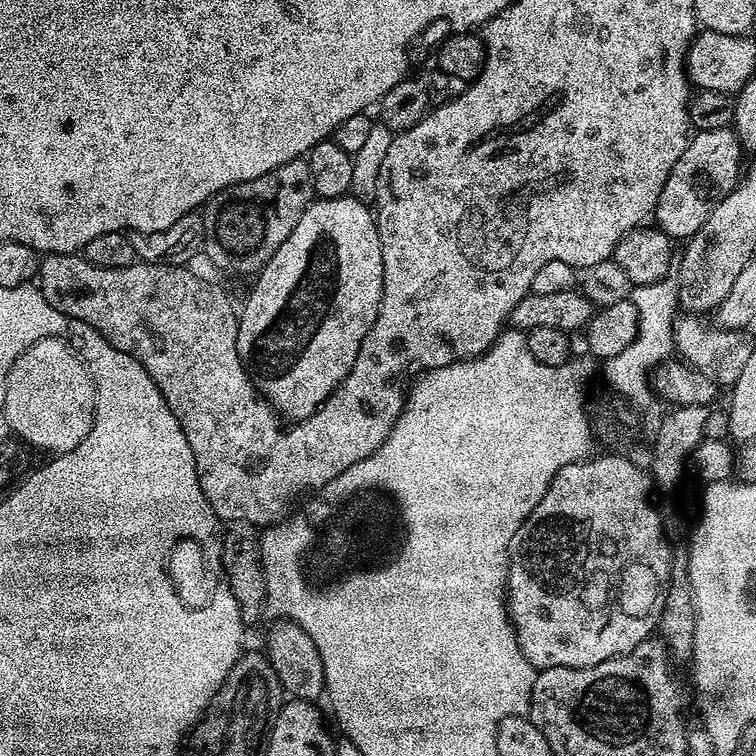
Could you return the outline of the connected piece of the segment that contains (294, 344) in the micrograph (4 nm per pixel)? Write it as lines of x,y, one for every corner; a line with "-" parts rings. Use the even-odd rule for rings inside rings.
351,194
329,200
313,199
302,214
302,218
298,218
298,226
294,226
290,238
286,238
286,242
282,242
282,246
278,246
274,258
270,258
270,262
266,262
266,266
260,269
253,280
256,281
253,282
252,289
249,290
248,297
244,300
244,309
241,307
238,312
240,325
236,331
236,349
240,355
240,361
244,363
244,368
252,377
252,382
260,391
261,396
276,409
283,419
285,416
285,421
305,420
307,416
313,416
317,408
322,407
328,401
331,392
340,387
346,374
350,374
350,370
358,358
358,346
362,342
362,338
366,338
370,326
374,326
374,322
378,318
378,306
382,302
384,271
382,270
382,246
378,238
373,209
365,201
358,200

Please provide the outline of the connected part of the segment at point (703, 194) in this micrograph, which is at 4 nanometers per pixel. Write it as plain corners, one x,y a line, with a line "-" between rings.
731,127
718,130
696,132
689,139
686,150
682,150
682,158
674,162
674,170
666,178
666,186
662,186
662,194
656,203
654,224
673,241
684,242
695,234
706,222
714,203
714,195
730,194
736,181
742,175
742,149
740,140

